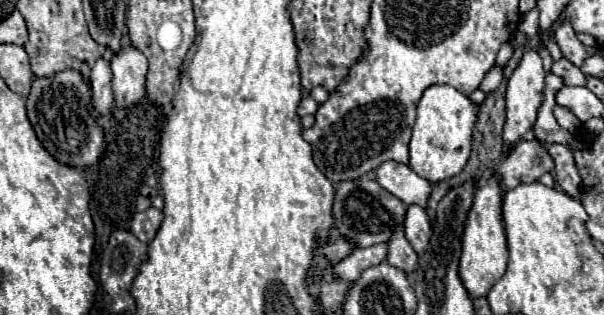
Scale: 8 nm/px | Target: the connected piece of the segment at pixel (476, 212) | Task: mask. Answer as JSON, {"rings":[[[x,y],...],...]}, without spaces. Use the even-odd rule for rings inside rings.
{"rings":[[[491,177],[483,187],[475,191],[473,205],[465,219],[465,229],[461,237],[459,277],[471,299],[485,297],[491,285],[497,279],[501,279],[507,269],[509,249],[507,249],[507,239],[505,239],[505,229],[503,229],[503,219],[501,219],[501,197],[503,197],[503,191],[497,179]]]}

